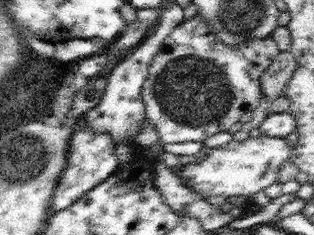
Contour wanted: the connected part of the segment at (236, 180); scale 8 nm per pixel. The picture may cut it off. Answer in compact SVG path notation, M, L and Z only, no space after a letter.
M247 138L241 142L231 140L229 144L215 146L211 152L197 156L195 162L185 166L177 166L175 174L189 188L191 194L199 194L201 200L209 200L213 196L251 196L259 190L265 190L273 182L277 182L277 172L283 162L289 160L291 150L283 138Z

